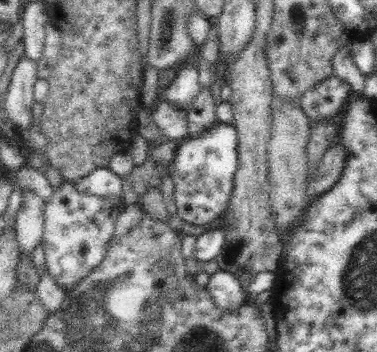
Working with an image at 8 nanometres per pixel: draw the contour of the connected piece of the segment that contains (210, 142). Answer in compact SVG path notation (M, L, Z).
M220 122L201 135L183 139L169 174L174 183L176 216L195 226L208 225L216 217L223 217L231 203L237 167L238 135L233 124Z

